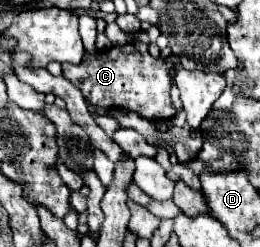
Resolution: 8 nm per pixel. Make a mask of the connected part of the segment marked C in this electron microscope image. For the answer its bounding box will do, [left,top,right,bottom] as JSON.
[62,40,176,122]

